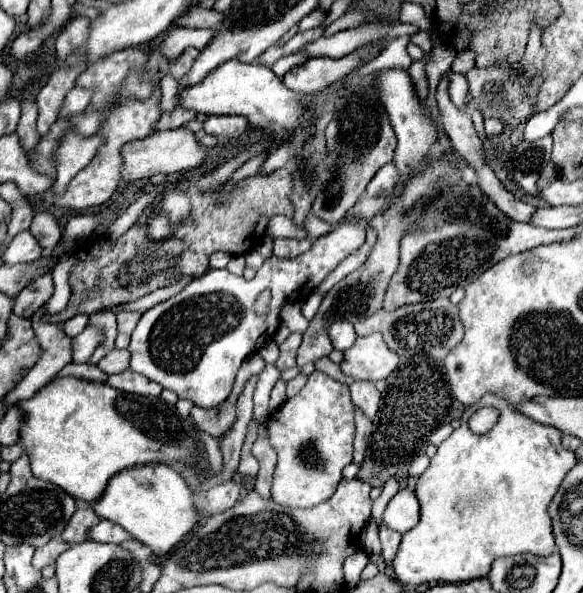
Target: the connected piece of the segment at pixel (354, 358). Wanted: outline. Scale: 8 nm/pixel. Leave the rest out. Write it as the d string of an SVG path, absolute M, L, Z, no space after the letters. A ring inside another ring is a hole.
M382 334L358 336L352 350L344 352L342 372L354 380L386 380L398 366L398 356L384 344Z

